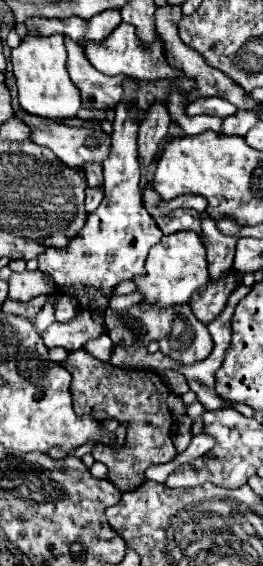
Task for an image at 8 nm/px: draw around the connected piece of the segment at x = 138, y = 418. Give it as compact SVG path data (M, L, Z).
M86 350L72 352L62 366L74 376L70 390L74 396L76 414L90 414L100 422L108 418L118 418L122 424L128 424L128 436L120 450L92 450L94 460L106 464L108 480L120 492L130 492L142 486L146 482L144 472L148 466L174 460L176 448L170 440L172 414L166 406L170 390L158 374L148 370L128 370L116 368L112 364L98 364L98 360L94 360Z

